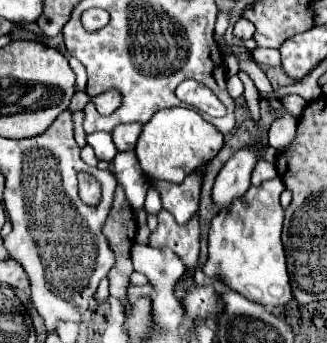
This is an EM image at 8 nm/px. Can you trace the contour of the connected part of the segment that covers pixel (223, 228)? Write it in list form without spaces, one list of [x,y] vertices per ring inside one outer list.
[[[280,177],[264,181],[260,187],[250,187],[242,197],[220,209],[210,223],[208,261],[202,267],[204,275],[210,279],[220,275],[234,291],[262,305],[286,305],[292,299],[286,255],[280,241],[284,221],[280,193],[284,189]]]

